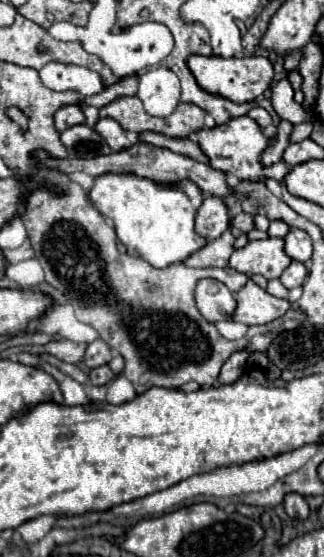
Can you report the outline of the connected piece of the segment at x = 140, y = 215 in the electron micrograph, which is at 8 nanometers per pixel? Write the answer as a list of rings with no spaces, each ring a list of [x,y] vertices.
[[[104,174],[96,178],[94,188],[90,190],[90,200],[104,216],[114,220],[116,234],[128,248],[128,254],[144,258],[154,268],[184,262],[208,244],[206,238],[198,236],[194,230],[194,216],[204,194],[190,180],[164,186],[132,174]]]

